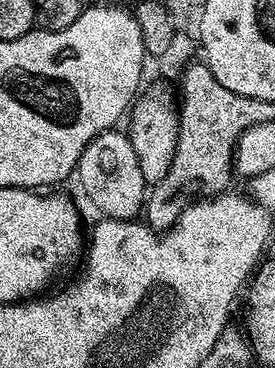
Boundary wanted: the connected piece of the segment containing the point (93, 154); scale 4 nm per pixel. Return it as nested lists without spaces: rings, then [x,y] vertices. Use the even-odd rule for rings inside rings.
[[[113,130],[98,134],[86,146],[78,165],[78,176],[84,179],[84,192],[92,199],[94,207],[110,220],[131,220],[144,207],[146,181],[134,146],[123,131]]]

